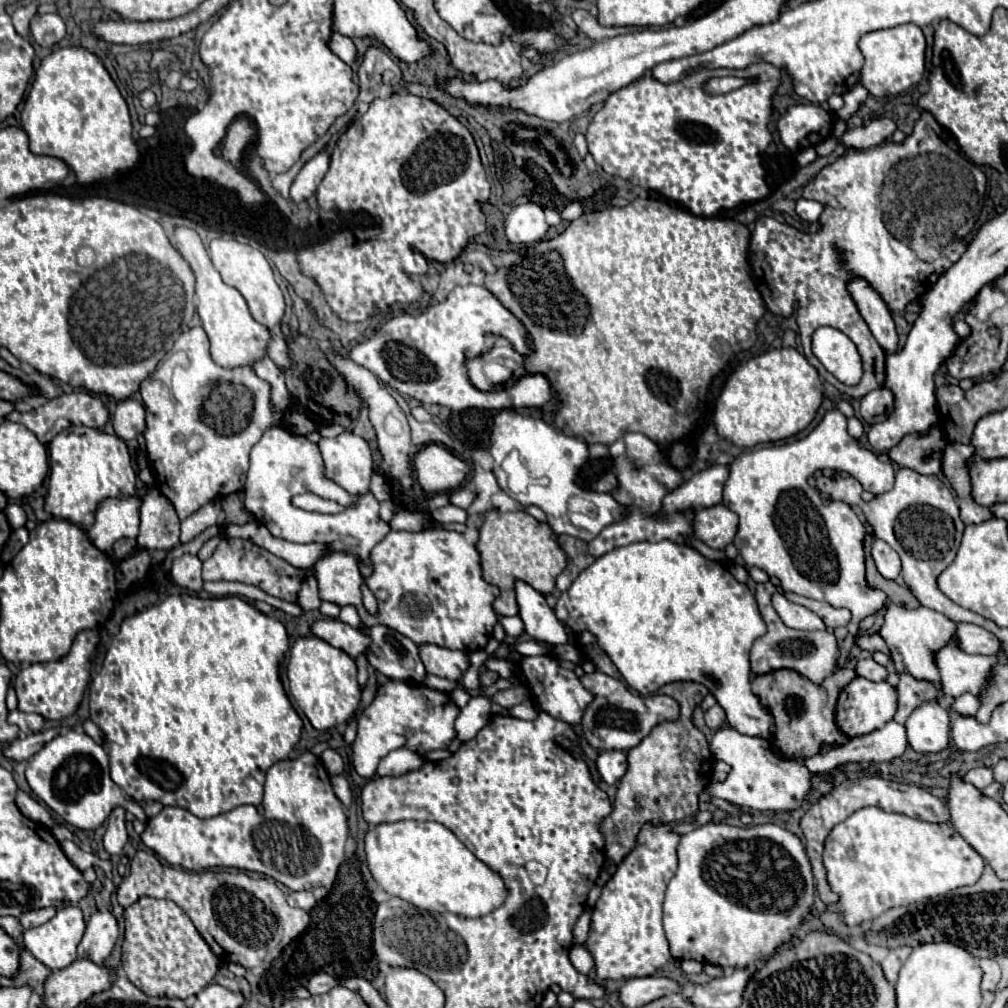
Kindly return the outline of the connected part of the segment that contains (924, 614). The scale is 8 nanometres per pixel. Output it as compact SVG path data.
M889 605L885 613L885 623L881 627L881 637L889 645L891 659L895 663L897 673L909 673L911 677L919 681L931 681L939 683L939 671L935 667L935 653L945 647L947 643L953 641L955 635L955 623L949 621L945 615L927 609L927 607L917 607L917 609L905 609L899 605Z

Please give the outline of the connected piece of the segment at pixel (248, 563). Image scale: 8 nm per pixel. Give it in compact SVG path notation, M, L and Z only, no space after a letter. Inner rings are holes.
M223 537L221 543L217 545L215 553L209 557L209 561L203 561L203 581L239 581L239 583L255 585L255 587L263 589L265 593L285 599L289 603L295 603L305 575L313 575L313 571L295 569L287 561L275 557L273 553L257 547L255 543L251 543L247 539Z

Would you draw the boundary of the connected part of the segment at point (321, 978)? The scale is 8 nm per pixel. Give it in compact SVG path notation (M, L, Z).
M317 973L307 981L307 991L311 995L321 995L321 993L327 993L335 985L339 985L339 981L335 977L331 977L327 973Z

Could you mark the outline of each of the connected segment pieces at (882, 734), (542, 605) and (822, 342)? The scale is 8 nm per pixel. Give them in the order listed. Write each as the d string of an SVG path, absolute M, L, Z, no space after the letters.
M889 721L883 729L877 729L875 733L867 733L863 737L853 737L847 745L841 745L837 749L829 749L825 753L819 753L811 759L805 759L803 765L811 773L825 773L833 771L841 763L849 761L865 761L865 763L879 763L879 761L893 761L895 757L901 757L907 749L907 735L905 727Z
M515 581L515 595L519 605L519 617L525 623L525 633L535 641L547 645L567 643L567 633L557 621L553 609L547 605L545 595L535 591L525 581Z
M819 327L813 333L813 353L845 385L857 385L863 375L861 357L851 339L831 327Z

